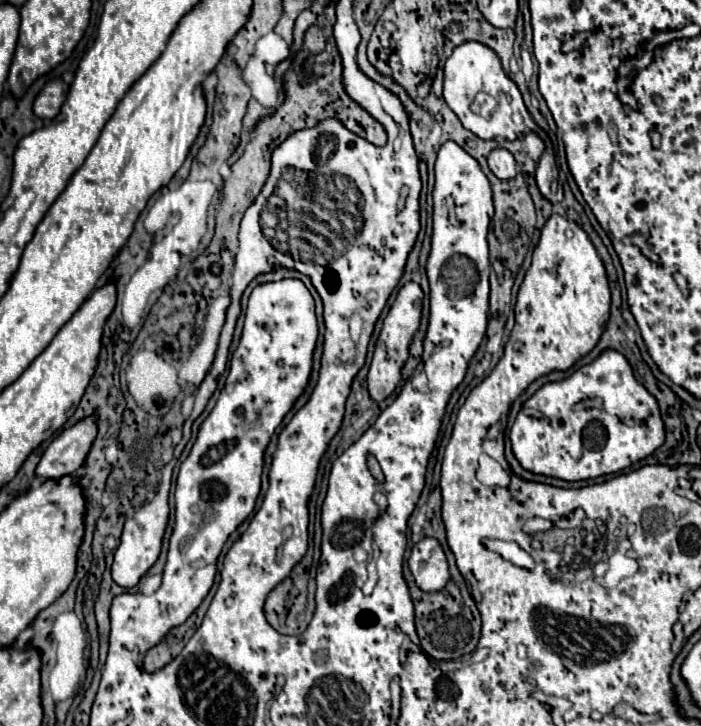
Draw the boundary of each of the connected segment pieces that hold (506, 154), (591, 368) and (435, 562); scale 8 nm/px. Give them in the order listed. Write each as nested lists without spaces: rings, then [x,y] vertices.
[[[494,149],[488,155],[488,167],[498,179],[504,179],[504,181],[514,179],[518,173],[518,165],[516,165],[512,153],[506,149]]]
[[[608,349],[596,361],[580,367],[564,381],[546,383],[540,387],[520,409],[510,431],[510,441],[514,457],[526,471],[562,481],[586,481],[620,473],[652,455],[664,443],[664,423],[654,397],[634,379],[632,367],[624,355]]]
[[[426,537],[412,547],[408,567],[414,575],[416,585],[426,593],[440,591],[450,579],[446,555],[440,543],[432,537]]]

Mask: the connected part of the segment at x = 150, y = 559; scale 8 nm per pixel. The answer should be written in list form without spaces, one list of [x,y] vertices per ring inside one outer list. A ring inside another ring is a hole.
[[[176,459],[172,463],[168,463],[162,471],[162,479],[160,479],[160,491],[154,495],[154,499],[150,503],[146,503],[144,507],[140,507],[134,517],[126,519],[124,523],[124,533],[120,539],[120,545],[114,553],[114,563],[112,563],[112,579],[124,587],[130,589],[134,585],[138,585],[138,581],[148,573],[148,569],[156,563],[160,549],[162,549],[162,539],[168,527],[168,491],[170,491],[170,477],[172,477],[172,469],[176,465]]]

